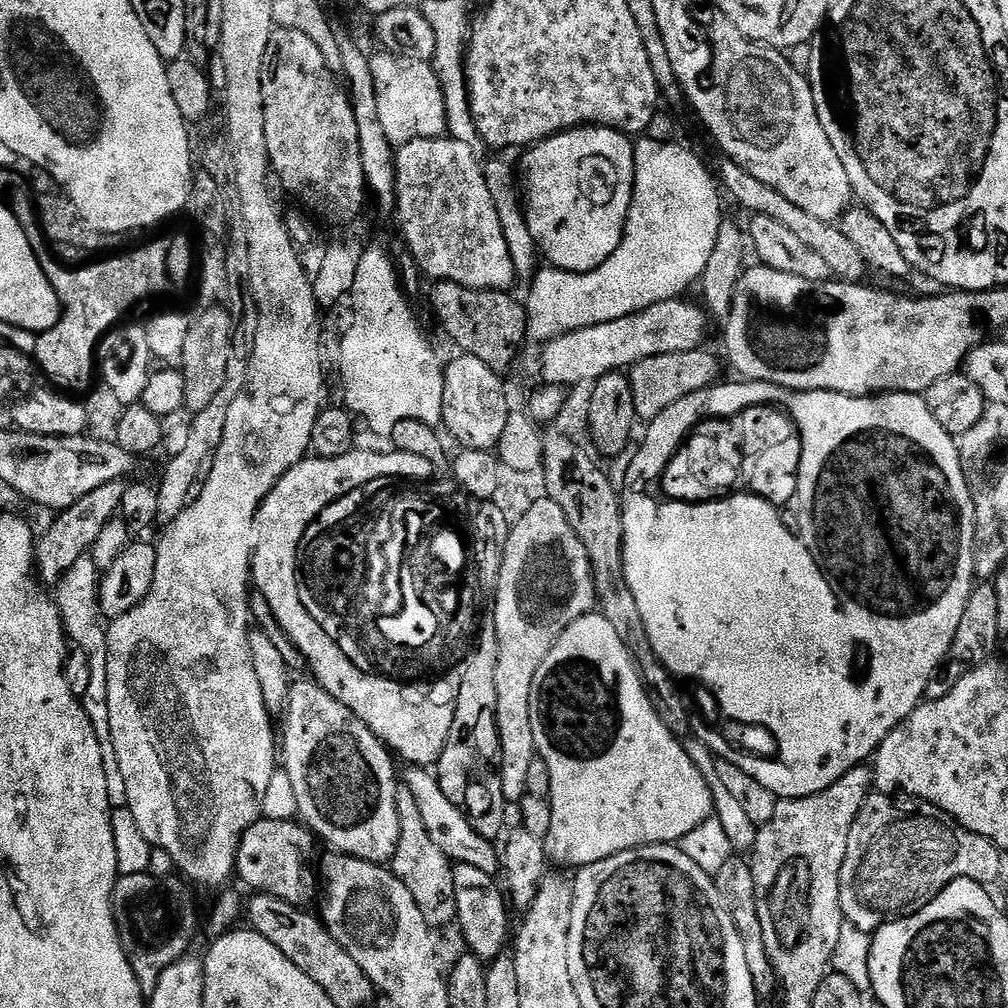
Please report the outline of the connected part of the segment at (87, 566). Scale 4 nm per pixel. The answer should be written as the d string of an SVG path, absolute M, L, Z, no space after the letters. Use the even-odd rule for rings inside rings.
M91 555L80 556L72 569L64 575L54 592L56 607L60 609L60 620L64 623L64 635L79 651L85 652L90 662L90 686L86 686L86 694L82 703L90 722L94 726L94 734L102 746L102 762L106 770L106 786L113 809L125 807L126 778L122 778L122 770L118 766L118 758L114 754L114 742L110 738L110 706L106 694L106 662L108 661L108 629L105 617L100 611L100 590L98 587L98 569Z

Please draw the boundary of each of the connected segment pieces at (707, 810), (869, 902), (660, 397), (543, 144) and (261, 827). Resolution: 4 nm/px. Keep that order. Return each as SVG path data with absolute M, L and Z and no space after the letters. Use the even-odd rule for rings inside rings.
M589 614L578 618L561 633L556 643L552 645L552 649L546 654L545 660L538 667L538 672L534 676L533 690L530 693L530 723L534 732L536 752L549 767L550 792L547 799L552 805L552 813L550 814L550 830L547 836L543 837L543 841L545 857L551 863L553 860L554 863L561 864L564 868L570 867L571 864L583 866L602 862L614 854L625 852L631 848L640 848L644 844L678 842L683 836L690 834L690 830L694 830L703 820L707 820L713 815L711 791L707 788L702 774L687 757L681 741L676 739L674 734L663 725L650 698L647 697L644 684L640 679L640 671L632 659L631 653L628 652L622 638L618 636L611 623L601 614Z
M873 791L850 830L840 875L840 909L849 925L852 923L858 931L874 934L885 922L930 903L950 882L973 880L992 886L1000 876L1000 859L1002 853L996 845L966 830L928 800Z
M703 347L678 354L658 354L638 362L630 370L634 410L641 421L651 422L662 410L674 406L682 398L698 390L711 388L721 379L720 360L712 352L704 352Z
M585 126L582 128L571 128L568 132L560 132L551 136L548 140L541 140L540 143L531 145L523 153L524 156L518 163L518 184L522 189L522 203L524 206L524 217L526 226L530 226L530 234L534 238L539 255L544 256L549 265L553 268L560 268L565 274L579 274L581 272L593 272L618 246L624 237L624 227L628 221L628 211L632 205L632 183L634 182L634 144L625 133L619 132L616 128L602 128L599 126Z
M255 820L240 836L240 845L236 851L235 875L251 891L265 896L277 896L279 900L285 900L287 904L308 906L312 895L318 892L318 876L308 863L312 860L312 840L314 836L303 823L296 820Z

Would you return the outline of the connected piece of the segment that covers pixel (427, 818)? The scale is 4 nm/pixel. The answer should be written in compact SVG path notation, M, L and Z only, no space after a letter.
M412 766L407 771L402 776L403 787L410 794L414 794L414 802L418 802L420 821L422 826L426 826L426 834L430 834L434 846L438 846L438 850L442 850L442 854L446 854L456 864L475 866L477 870L486 870L493 874L499 873L502 856L498 848L495 848L497 845L470 826L462 810L458 810L458 806L454 806L454 802L450 802L450 798L442 794L442 786L435 775L424 766Z

